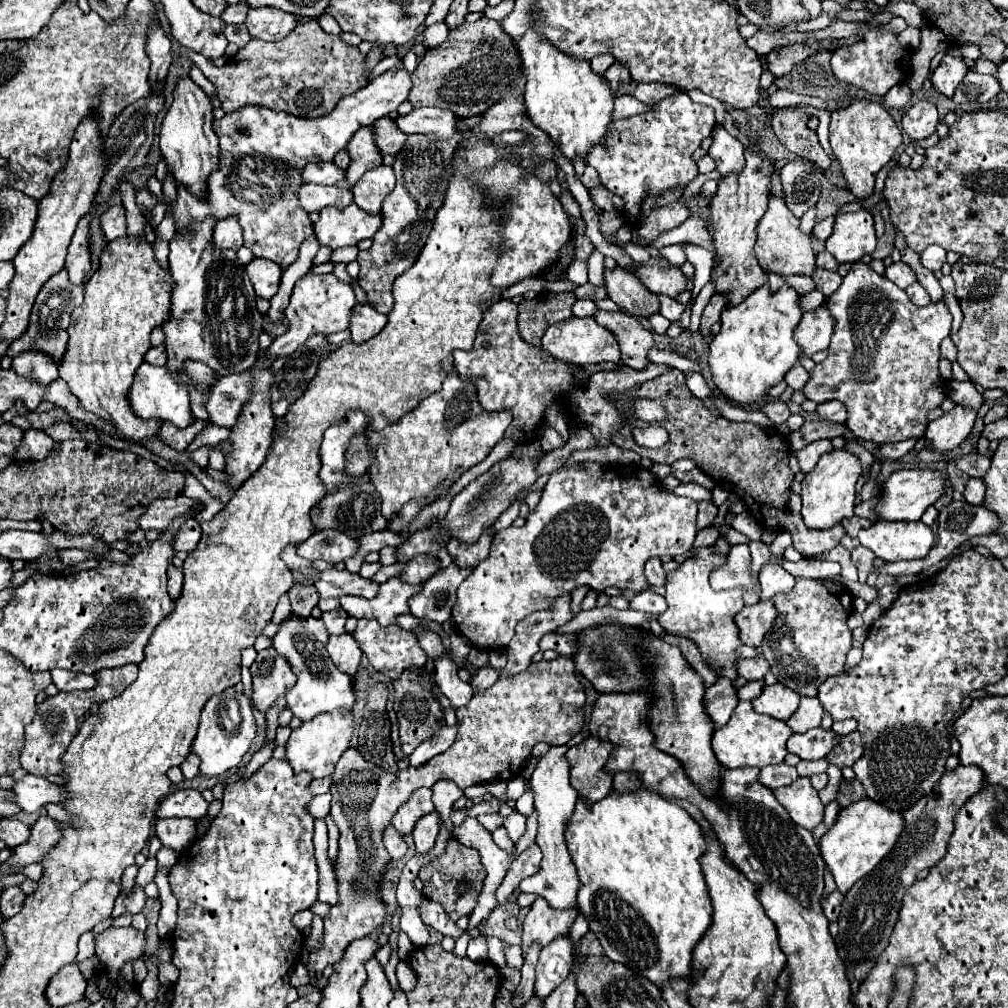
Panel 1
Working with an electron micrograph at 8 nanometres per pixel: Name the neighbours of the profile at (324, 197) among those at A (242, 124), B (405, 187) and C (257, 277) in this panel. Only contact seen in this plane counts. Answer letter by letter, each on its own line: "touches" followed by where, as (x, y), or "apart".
A: touches (298, 199)
B: apart
C: apart

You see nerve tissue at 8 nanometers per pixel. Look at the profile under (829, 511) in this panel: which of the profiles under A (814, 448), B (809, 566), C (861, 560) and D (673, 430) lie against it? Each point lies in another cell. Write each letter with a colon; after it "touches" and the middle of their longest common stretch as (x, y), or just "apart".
A: touches (819, 459)
B: apart
C: apart
D: touches (817, 529)

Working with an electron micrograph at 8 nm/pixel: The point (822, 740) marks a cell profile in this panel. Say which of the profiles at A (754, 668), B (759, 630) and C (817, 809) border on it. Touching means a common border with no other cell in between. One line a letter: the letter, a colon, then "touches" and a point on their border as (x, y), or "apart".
A: apart
B: apart
C: apart

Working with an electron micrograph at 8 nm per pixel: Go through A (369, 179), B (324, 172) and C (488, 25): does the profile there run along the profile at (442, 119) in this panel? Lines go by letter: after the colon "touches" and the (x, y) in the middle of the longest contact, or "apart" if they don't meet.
A: apart
B: apart
C: touches (441, 108)

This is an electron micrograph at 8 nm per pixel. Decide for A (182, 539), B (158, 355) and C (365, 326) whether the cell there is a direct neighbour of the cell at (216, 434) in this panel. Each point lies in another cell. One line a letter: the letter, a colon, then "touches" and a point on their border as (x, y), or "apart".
A: apart
B: apart
C: apart

